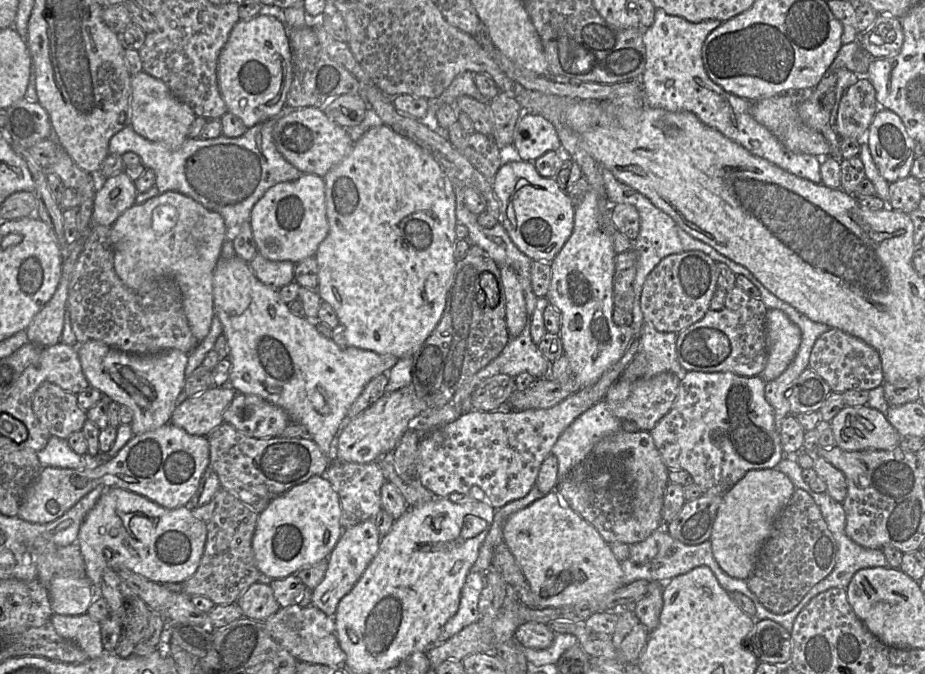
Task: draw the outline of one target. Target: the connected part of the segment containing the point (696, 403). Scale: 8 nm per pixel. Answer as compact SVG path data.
M733 370L720 372L687 371L680 379L678 395L670 411L650 431L654 444L667 468L687 471L691 475L693 482L700 488L702 494L723 494L750 470L776 468L784 457L784 451L780 434L775 428L773 408L765 399L764 383L765 381L760 375L745 376Z

